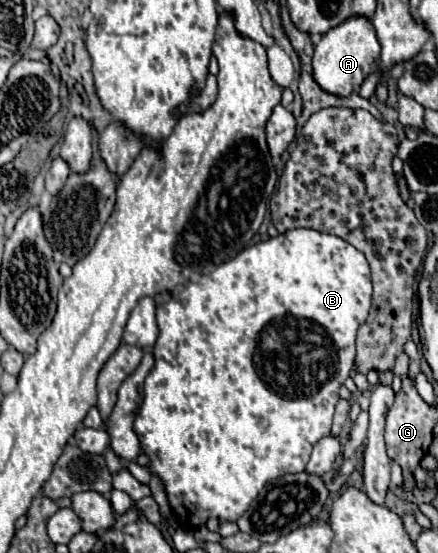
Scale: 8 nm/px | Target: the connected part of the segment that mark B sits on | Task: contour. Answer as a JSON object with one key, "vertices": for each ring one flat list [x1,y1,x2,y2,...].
{"vertices":[[290,229,282,235,270,237,252,245,250,249,240,251,234,259,222,263,214,273,202,275,196,283,186,283,178,293,172,295,168,303,156,305,156,321,162,329,152,349,156,363,144,381,144,399,134,421,134,431,140,439,142,451,150,457,150,469,164,481,168,501,182,527,188,525,196,529,208,521,208,515,216,515,220,521,236,521,268,481,274,481,284,473,298,473,306,469,312,447,318,439,330,433,334,407,340,399,338,389,354,365,356,331,366,321,370,299,370,269,366,257,358,249,336,235,320,233,314,229]]}

